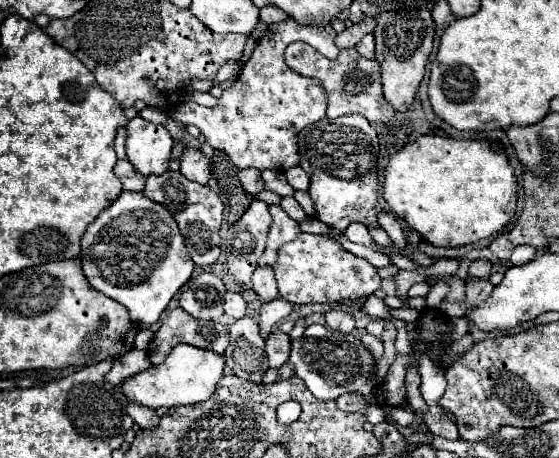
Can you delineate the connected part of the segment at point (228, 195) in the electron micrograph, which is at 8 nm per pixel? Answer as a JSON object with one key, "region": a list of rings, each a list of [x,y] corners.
{"region":[[[214,151],[210,167],[212,167],[212,177],[208,185],[212,191],[220,195],[222,203],[226,205],[226,221],[236,223],[242,217],[242,213],[248,209],[254,197],[250,197],[242,189],[238,181],[238,169],[228,159],[228,155],[224,155],[222,151]]]}

